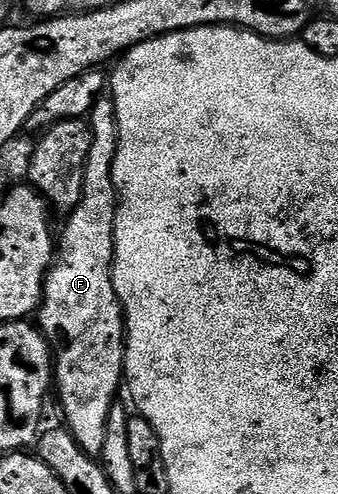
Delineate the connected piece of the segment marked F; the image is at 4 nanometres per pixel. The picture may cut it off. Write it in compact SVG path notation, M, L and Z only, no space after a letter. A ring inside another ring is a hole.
M104 97L96 101L95 108L91 110L89 116L89 126L91 128L91 144L89 145L89 157L85 161L85 185L81 193L81 201L77 201L75 208L66 216L67 224L63 227L63 235L61 231L61 246L58 248L57 258L54 260L51 270L47 273L46 283L43 284L43 301L37 311L37 316L39 315L37 326L51 345L53 383L57 391L59 387L59 403L63 406L64 417L67 418L67 423L65 423L66 430L70 431L72 437L77 441L77 445L81 445L81 449L85 449L87 455L99 457L102 456L103 450L105 449L105 429L109 421L109 413L117 403L115 394L121 391L125 383L123 373L125 320L123 317L123 307L119 304L119 298L115 292L113 277L111 276L111 267L115 264L115 218L117 217L117 209L119 208L119 190L115 188L115 178L113 177L113 165L115 164L117 149L119 148L119 122L115 119L115 104L110 98Z

